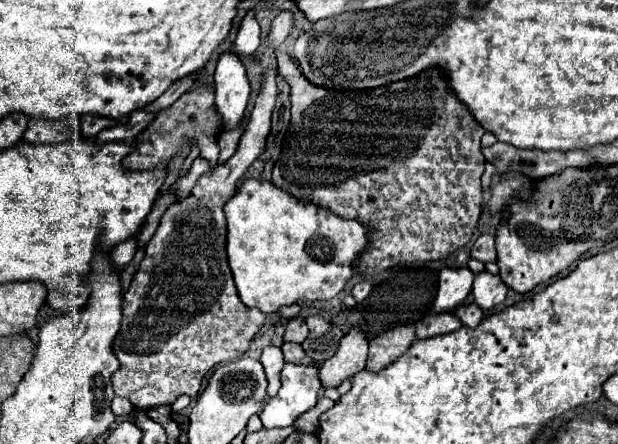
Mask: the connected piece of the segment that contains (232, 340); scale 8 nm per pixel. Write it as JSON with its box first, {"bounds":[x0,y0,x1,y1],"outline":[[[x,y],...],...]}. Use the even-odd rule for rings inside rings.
{"bounds":[112,69,276,409],"outline":[[[268,69],[268,73],[264,75],[262,91],[260,91],[260,95],[258,95],[258,99],[256,99],[256,107],[254,107],[254,111],[252,111],[250,123],[248,123],[248,127],[246,127],[246,131],[244,131],[240,143],[238,143],[238,149],[236,149],[234,157],[232,157],[228,163],[218,165],[214,171],[204,173],[204,175],[198,179],[198,183],[194,185],[194,189],[190,191],[190,195],[188,195],[186,199],[180,199],[180,201],[172,203],[172,205],[166,209],[166,213],[162,215],[160,225],[158,225],[158,229],[156,229],[152,241],[146,245],[146,253],[144,253],[146,257],[142,259],[142,263],[140,263],[140,267],[138,267],[138,271],[136,271],[132,283],[130,283],[130,289],[126,291],[126,295],[124,295],[124,299],[122,299],[122,321],[120,321],[120,331],[118,331],[118,335],[116,335],[114,343],[112,343],[112,349],[114,349],[114,353],[116,353],[118,361],[120,361],[120,369],[112,375],[112,387],[114,387],[114,393],[116,393],[116,395],[126,397],[126,399],[128,399],[134,407],[138,407],[138,409],[150,409],[150,407],[156,407],[156,405],[170,405],[170,403],[174,403],[180,395],[196,397],[198,391],[200,391],[200,385],[202,385],[204,375],[206,375],[212,367],[216,367],[216,365],[220,365],[220,363],[226,363],[226,361],[234,361],[234,359],[238,359],[240,355],[244,355],[246,349],[248,349],[248,345],[250,345],[250,341],[252,341],[252,337],[262,329],[262,325],[264,325],[264,321],[266,321],[266,315],[264,315],[260,309],[250,309],[250,307],[246,307],[246,305],[240,301],[238,291],[236,291],[236,287],[234,287],[232,271],[230,271],[230,267],[228,267],[228,257],[226,257],[226,217],[224,217],[222,207],[224,207],[224,203],[236,193],[236,183],[238,183],[238,179],[246,173],[246,169],[252,165],[252,161],[256,161],[256,159],[264,153],[264,141],[266,141],[266,135],[270,133],[270,115],[272,115],[274,103],[276,103],[276,69]]]}

